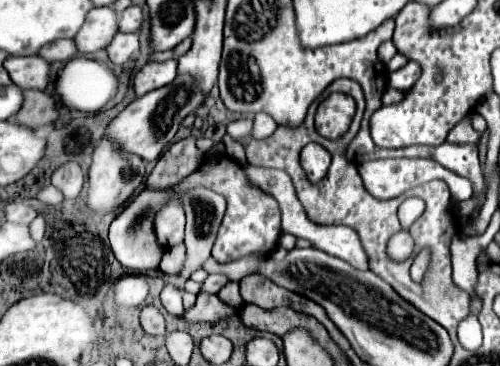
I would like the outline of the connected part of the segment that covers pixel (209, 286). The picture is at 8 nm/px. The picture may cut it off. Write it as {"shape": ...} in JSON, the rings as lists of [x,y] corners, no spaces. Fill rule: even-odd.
{"shape":[[[213,273],[213,275],[209,275],[209,277],[205,279],[205,283],[203,283],[203,289],[201,289],[201,291],[205,291],[205,293],[219,293],[219,291],[221,291],[221,287],[225,287],[229,281],[231,281],[231,279],[229,279],[227,275]]]}

